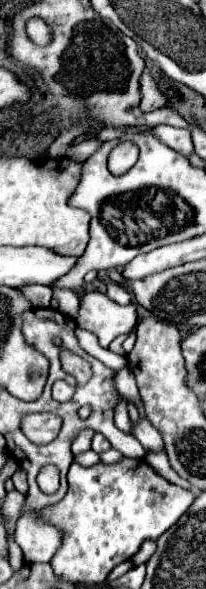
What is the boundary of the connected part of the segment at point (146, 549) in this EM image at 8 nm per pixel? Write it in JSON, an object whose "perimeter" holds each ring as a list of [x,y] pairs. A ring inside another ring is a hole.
{"perimeter":[[[146,540],[142,546],[140,546],[140,550],[136,552],[136,556],[132,558],[134,560],[134,564],[138,566],[138,564],[144,564],[150,556],[152,556],[152,552],[154,552],[154,548],[156,548],[156,542],[152,542],[152,540]]]}

